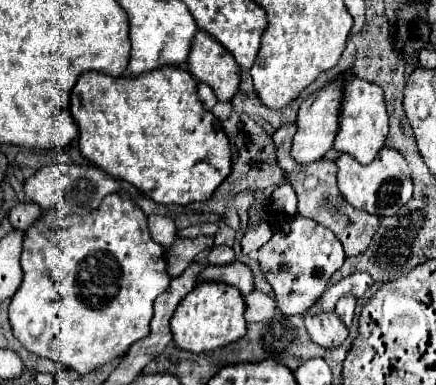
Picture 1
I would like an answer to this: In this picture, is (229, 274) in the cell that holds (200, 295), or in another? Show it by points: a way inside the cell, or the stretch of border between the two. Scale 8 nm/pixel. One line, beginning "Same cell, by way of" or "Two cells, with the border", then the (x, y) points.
Two cells, with the border (196, 284), (203, 282), (229, 284), (229, 286), (237, 288), (244, 297)

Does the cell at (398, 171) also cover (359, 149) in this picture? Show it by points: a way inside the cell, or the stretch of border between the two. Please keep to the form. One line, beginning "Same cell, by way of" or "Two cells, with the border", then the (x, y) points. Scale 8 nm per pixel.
Two cells, with the border (341, 153), (350, 154), (357, 162), (367, 165), (386, 147)

